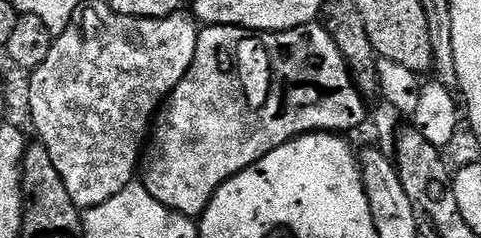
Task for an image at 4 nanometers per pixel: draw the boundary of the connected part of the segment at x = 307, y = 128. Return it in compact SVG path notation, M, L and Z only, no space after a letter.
M318 22L307 23L304 27L294 27L288 31L250 32L243 27L204 26L197 37L197 53L193 53L193 65L189 65L189 69L177 85L177 89L173 89L173 93L164 99L163 106L159 108L153 120L153 126L141 156L141 182L145 189L149 189L149 193L153 193L153 197L157 197L157 201L161 201L161 205L188 217L202 216L203 210L209 205L211 196L222 183L229 181L237 173L249 169L273 149L285 145L298 135L310 135L316 131L348 133L347 131L357 130L363 122L367 123L369 107L367 109L367 103L363 99L366 99L364 92L359 90L356 79L347 67L345 57L341 57L341 49L337 45L337 41L333 41L326 26L320 25Z

